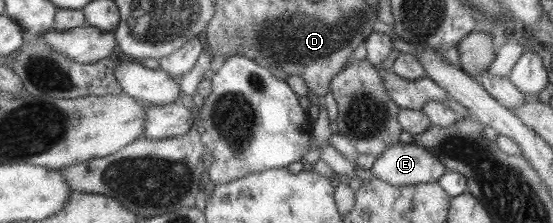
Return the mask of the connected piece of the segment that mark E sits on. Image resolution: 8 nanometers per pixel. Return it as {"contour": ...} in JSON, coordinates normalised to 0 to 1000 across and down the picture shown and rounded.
{"contour":[[[749,632],[705,650],[689,695],[680,700],[669,749],[676,794],[711,839],[790,816],[805,762],[778,677]]]}

